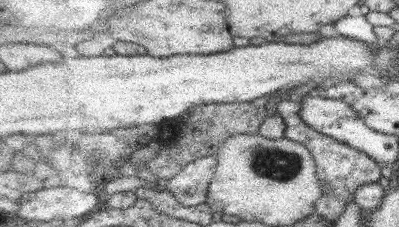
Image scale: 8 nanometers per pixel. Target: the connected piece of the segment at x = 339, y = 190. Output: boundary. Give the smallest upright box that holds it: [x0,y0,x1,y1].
[277,98,383,204]

